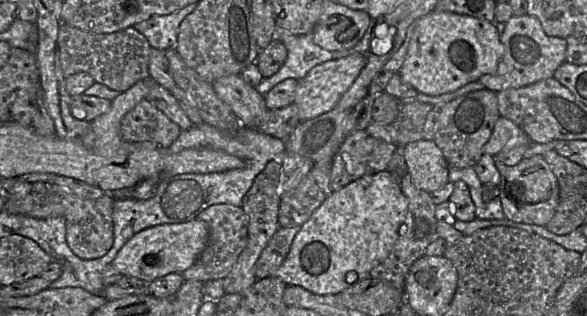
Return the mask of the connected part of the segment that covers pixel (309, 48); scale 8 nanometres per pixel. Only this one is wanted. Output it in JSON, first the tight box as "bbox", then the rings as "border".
{"bbox":[256,25,373,95],"border":[[[369,25],[361,40],[350,49],[329,51],[314,43],[312,32],[293,35],[286,29],[276,26],[273,39],[284,44],[287,49],[287,57],[281,68],[272,76],[263,78],[256,90],[265,95],[276,84],[287,78],[302,79],[317,64],[353,53],[367,55],[370,51],[373,29],[373,25]]]}

